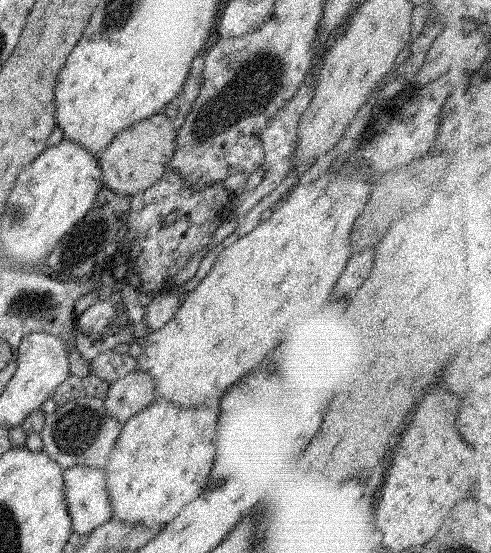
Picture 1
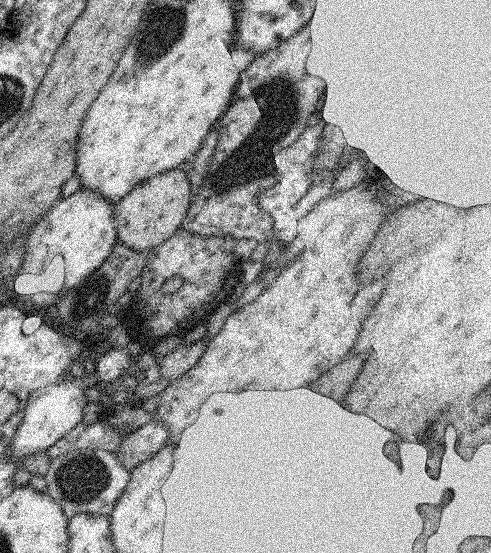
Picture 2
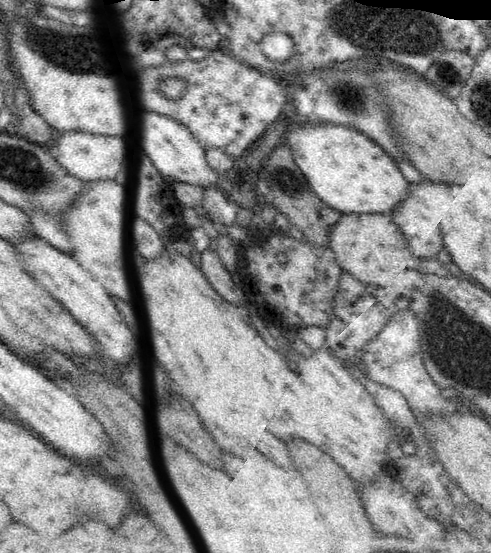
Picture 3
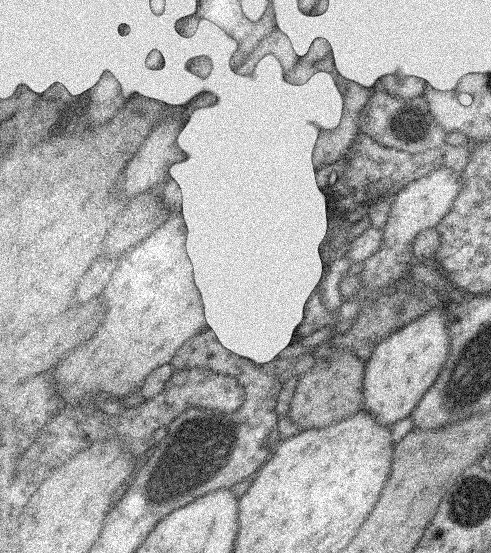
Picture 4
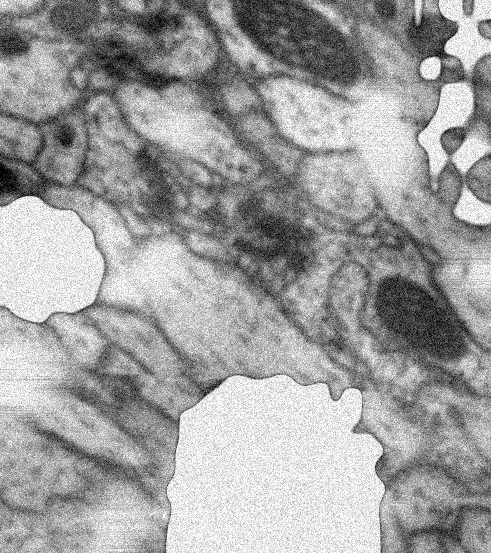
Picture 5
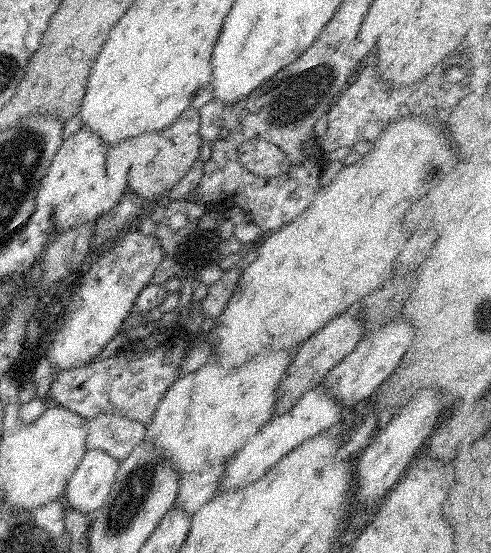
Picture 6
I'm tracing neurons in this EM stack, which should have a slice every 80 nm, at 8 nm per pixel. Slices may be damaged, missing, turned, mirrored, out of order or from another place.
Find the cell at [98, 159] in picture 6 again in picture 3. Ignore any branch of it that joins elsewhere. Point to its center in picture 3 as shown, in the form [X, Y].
[354, 176]

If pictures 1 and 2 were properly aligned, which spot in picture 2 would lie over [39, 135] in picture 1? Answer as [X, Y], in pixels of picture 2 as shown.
[53, 191]

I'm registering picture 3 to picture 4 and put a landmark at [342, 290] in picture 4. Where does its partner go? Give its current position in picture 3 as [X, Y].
[269, 240]

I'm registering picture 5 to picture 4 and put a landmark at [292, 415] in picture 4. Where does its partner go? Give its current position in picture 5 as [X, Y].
[360, 216]

